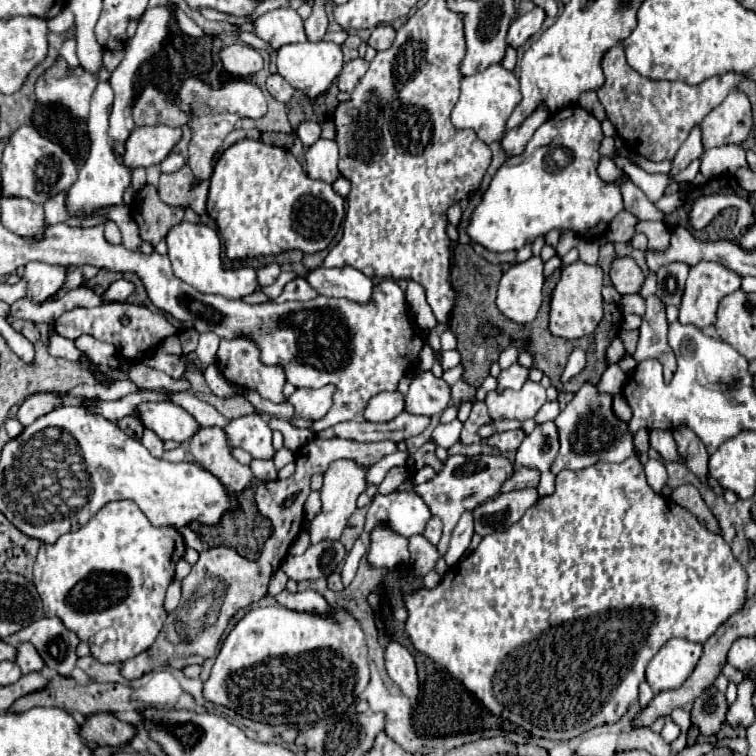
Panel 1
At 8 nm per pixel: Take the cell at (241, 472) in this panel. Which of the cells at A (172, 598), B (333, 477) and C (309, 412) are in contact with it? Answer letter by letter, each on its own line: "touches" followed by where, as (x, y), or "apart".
A: apart
B: apart
C: apart

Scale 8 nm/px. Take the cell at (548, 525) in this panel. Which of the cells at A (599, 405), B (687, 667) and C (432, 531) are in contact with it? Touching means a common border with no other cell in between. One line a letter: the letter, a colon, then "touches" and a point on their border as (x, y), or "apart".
A: touches (599, 462)
B: touches (664, 644)
C: apart

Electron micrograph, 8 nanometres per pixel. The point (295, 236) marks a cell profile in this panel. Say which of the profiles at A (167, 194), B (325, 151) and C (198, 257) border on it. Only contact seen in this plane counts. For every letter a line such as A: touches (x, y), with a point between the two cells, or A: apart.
A: touches (207, 194)
B: touches (315, 179)
C: touches (221, 246)

